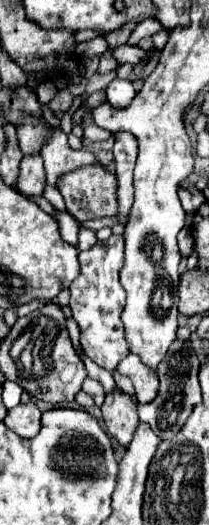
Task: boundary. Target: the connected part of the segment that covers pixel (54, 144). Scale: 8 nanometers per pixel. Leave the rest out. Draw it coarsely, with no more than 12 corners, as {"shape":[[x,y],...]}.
{"shape":[[51,127],[41,149],[47,181],[81,165],[97,163],[87,151],[67,145],[63,131]]}

